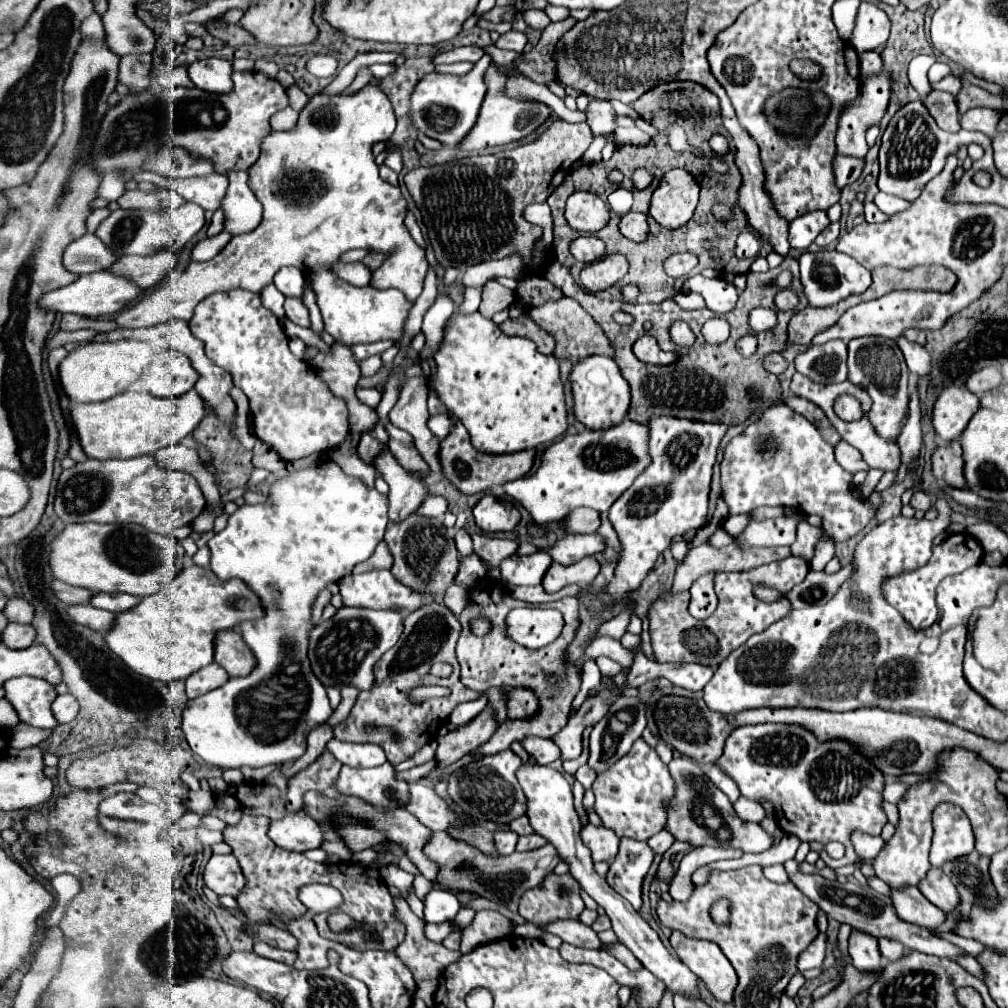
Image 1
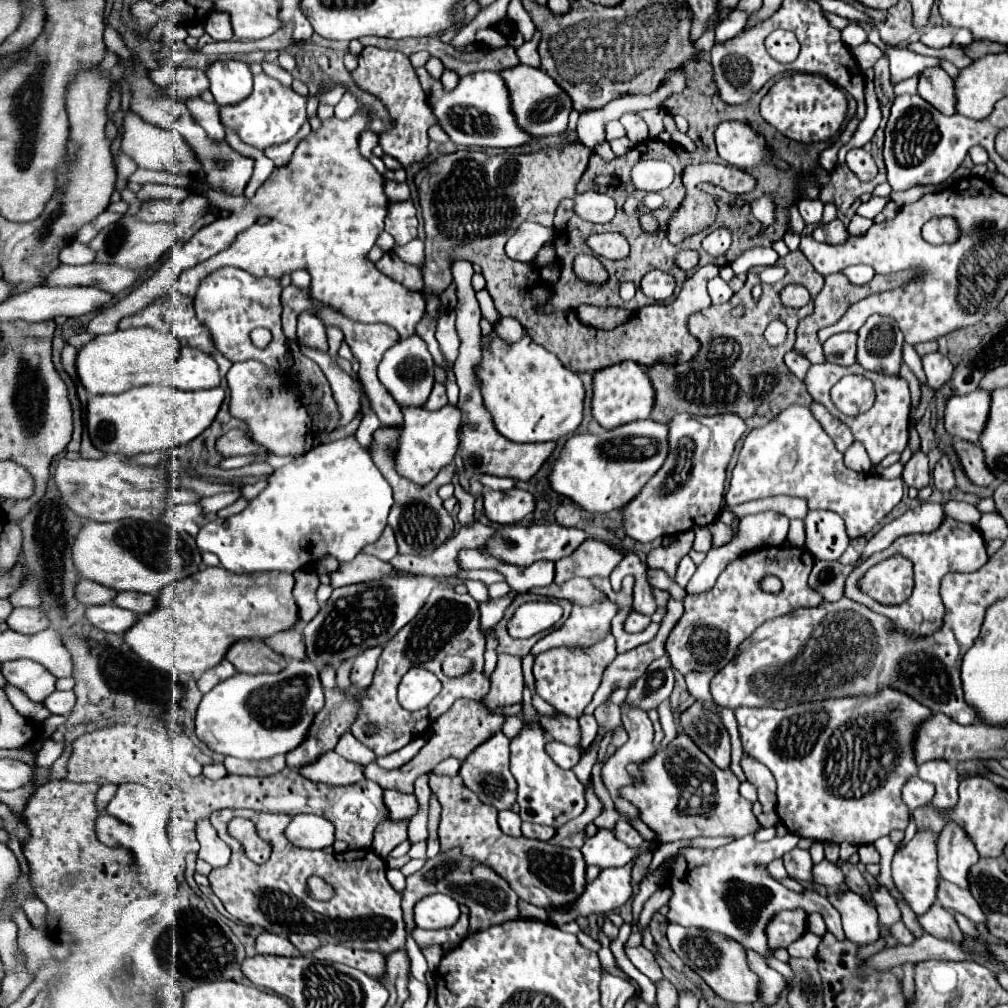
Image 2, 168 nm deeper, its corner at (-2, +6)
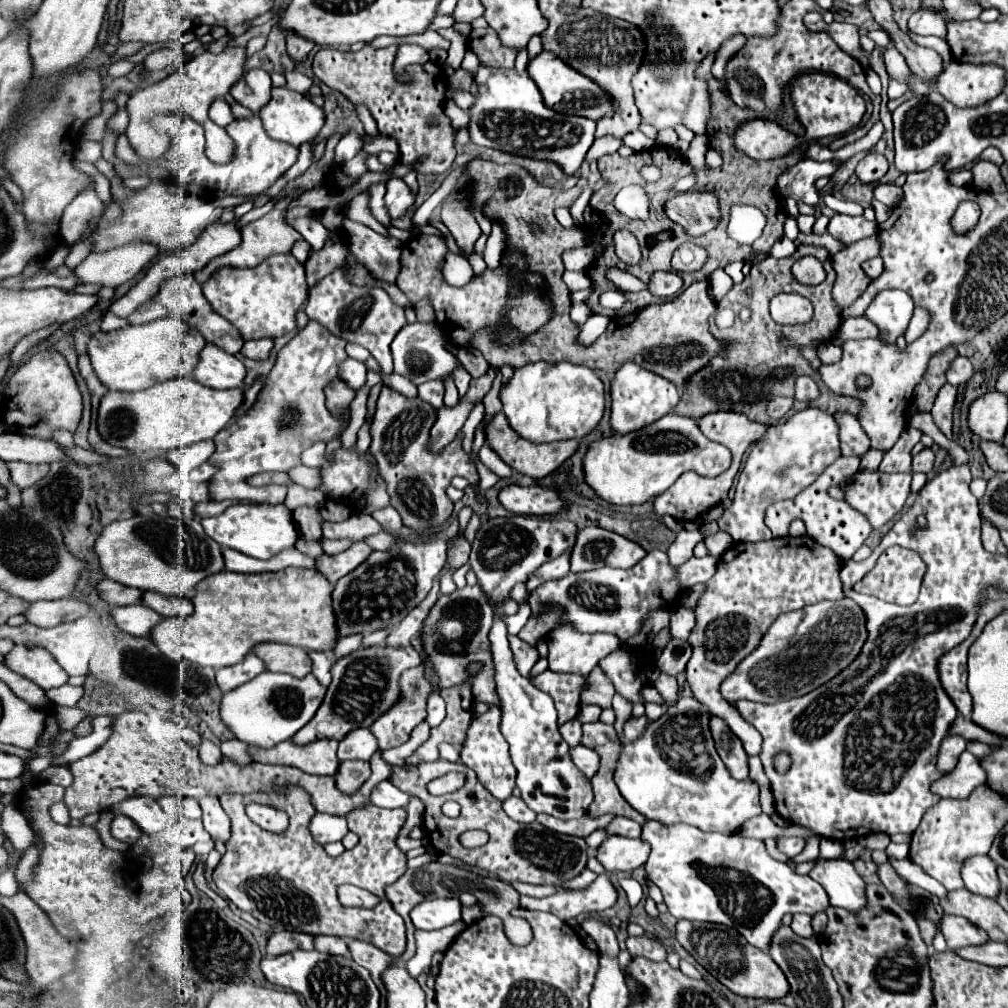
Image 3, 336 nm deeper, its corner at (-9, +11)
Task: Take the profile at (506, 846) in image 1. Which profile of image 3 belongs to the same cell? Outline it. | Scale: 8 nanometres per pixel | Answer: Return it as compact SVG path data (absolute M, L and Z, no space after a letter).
M510 796L510 798L506 798L506 800L502 802L502 808L504 808L504 812L506 812L512 820L516 820L516 822L534 822L534 820L536 820L536 812L530 810L522 798Z

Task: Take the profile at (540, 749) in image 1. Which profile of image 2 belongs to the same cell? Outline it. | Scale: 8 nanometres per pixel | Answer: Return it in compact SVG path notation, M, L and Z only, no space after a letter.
M549 741L547 743L547 755L561 767L561 769L571 769L577 761L581 751L577 747L569 747L559 741Z

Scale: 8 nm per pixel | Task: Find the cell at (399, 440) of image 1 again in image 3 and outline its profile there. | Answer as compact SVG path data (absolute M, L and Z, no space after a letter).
M336 268L332 274L322 278L308 296L306 308L304 308L308 320L320 322L324 328L328 328L334 336L344 338L346 342L354 342L364 346L382 366L382 374L392 372L392 354L390 344L398 330L406 324L404 308L396 306L384 288L368 288L368 286L356 286L346 278L346 270Z

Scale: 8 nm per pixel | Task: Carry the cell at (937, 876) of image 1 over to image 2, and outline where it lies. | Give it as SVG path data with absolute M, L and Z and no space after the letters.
M939 879L939 887L937 887L937 901L949 909L949 911L955 911L955 913L961 913L965 915L967 919L971 919L973 923L985 923L983 919L983 913L981 913L981 907L979 903L973 899L973 895L955 885L955 883L949 883L945 879Z

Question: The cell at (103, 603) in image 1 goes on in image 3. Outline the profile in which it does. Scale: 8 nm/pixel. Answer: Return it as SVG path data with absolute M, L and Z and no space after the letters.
M144 592L144 604L152 610L156 610L158 614L166 616L178 616L178 618L186 618L194 612L194 604L186 598L170 598L158 592Z

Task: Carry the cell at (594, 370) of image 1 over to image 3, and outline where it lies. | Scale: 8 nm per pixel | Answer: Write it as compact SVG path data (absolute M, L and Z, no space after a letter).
M626 362L614 376L612 386L610 386L610 396L612 396L612 418L610 424L614 428L614 432L618 432L620 436L630 434L634 430L640 430L656 420L660 420L662 416L670 414L676 404L680 402L680 392L678 388L668 382L666 378L642 370L638 364L634 362Z

